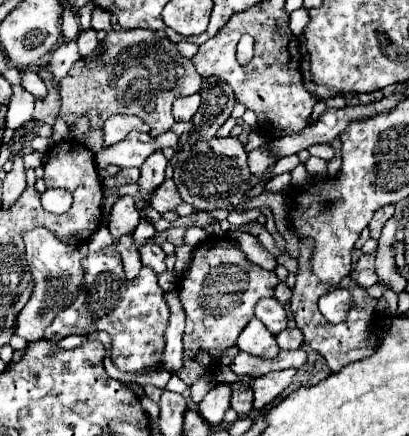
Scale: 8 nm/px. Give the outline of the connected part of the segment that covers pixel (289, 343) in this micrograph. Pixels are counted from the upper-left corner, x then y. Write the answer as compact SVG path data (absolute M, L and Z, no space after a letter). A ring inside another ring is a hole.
M286 328L282 330L278 336L276 336L278 344L282 350L296 350L302 346L304 342L304 336L302 336L302 330L300 328Z

